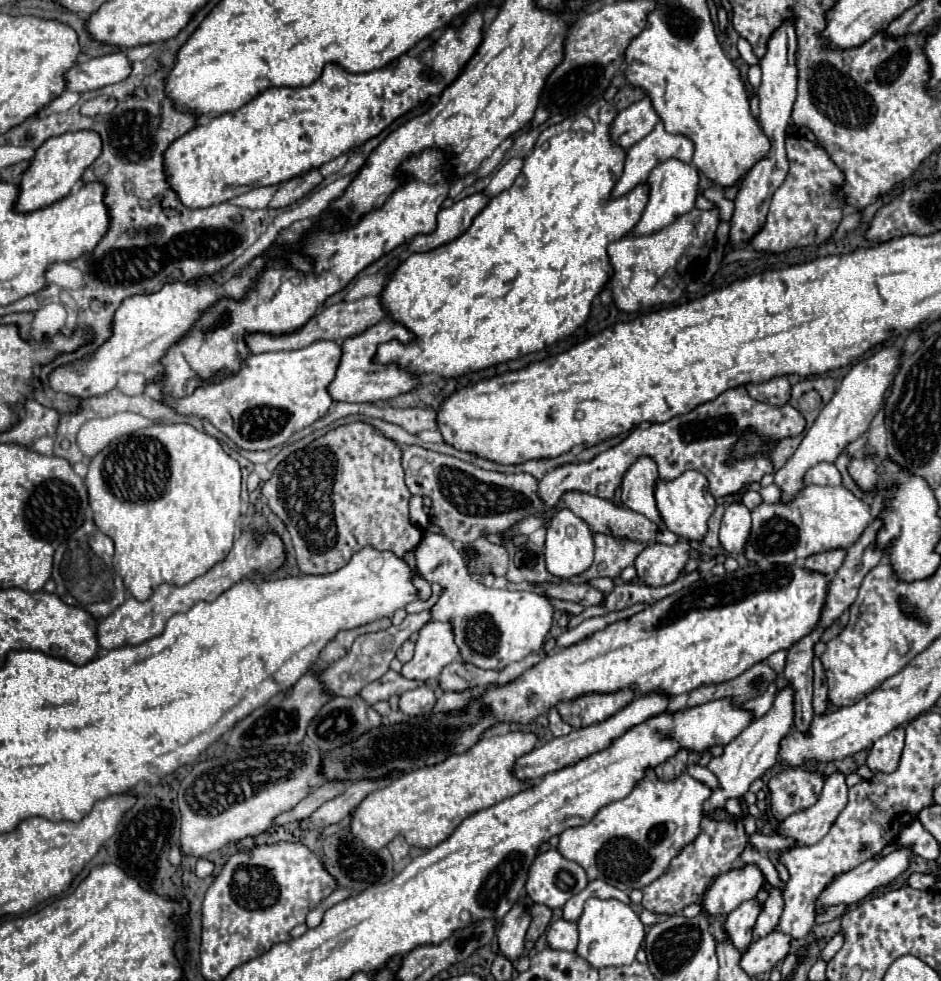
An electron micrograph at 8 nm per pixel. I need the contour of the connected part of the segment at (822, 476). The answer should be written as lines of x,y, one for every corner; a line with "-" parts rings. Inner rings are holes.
818,463
806,473
806,483
816,483
816,485
840,485
842,475
832,463

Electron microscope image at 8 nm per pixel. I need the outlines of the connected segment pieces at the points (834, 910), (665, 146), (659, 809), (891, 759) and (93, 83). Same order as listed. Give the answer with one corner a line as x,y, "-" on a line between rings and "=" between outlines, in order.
832,905
826,913
822,913
818,919
816,919
816,923
826,923
826,921
832,921
832,919
836,919
836,917
840,917
842,913
846,911
846,905
=
658,123
652,133
626,151
624,173
612,189
612,197
622,197
636,185
644,183
650,171
662,161
678,159
682,163
692,163
692,153
694,145
688,137
666,133
664,125
=
648,771
626,799
602,807
584,827
566,829
560,835
558,851
568,861
578,863
590,881
606,881
624,893
642,889
666,871
682,843
690,843
698,835
706,795
710,795
710,789
688,773
666,783
654,771
=
898,727
898,729
890,731
888,735
884,735
882,739
878,739
872,745
870,755
866,759
866,765
872,771
892,773
898,767
898,761
900,761
900,755
902,755
902,747
904,747
904,729
=
122,51
86,59
64,73
66,91
86,93
112,83
120,83
130,75
130,61

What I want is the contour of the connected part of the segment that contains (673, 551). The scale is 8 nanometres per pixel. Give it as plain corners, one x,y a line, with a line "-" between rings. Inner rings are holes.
686,539
678,541
676,545
648,545
634,563
638,579
652,587
676,581
684,573
686,561
690,559
690,549
692,547

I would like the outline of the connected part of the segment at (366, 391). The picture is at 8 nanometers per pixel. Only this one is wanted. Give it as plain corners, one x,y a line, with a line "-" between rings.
384,317
380,323
368,327
364,333
354,335
354,337
346,337
340,345
342,349
342,357
340,357
340,365
336,369
336,377
332,379
332,383
328,385
328,395
334,401
348,401
348,403
376,403
376,401
388,401
400,393
406,393
410,389
416,387
416,375
398,369
396,365
376,365
372,363
372,357
378,349
378,345
382,341
392,341
398,339
402,343
412,341
412,333
408,329
404,329
402,325
394,323
392,319

